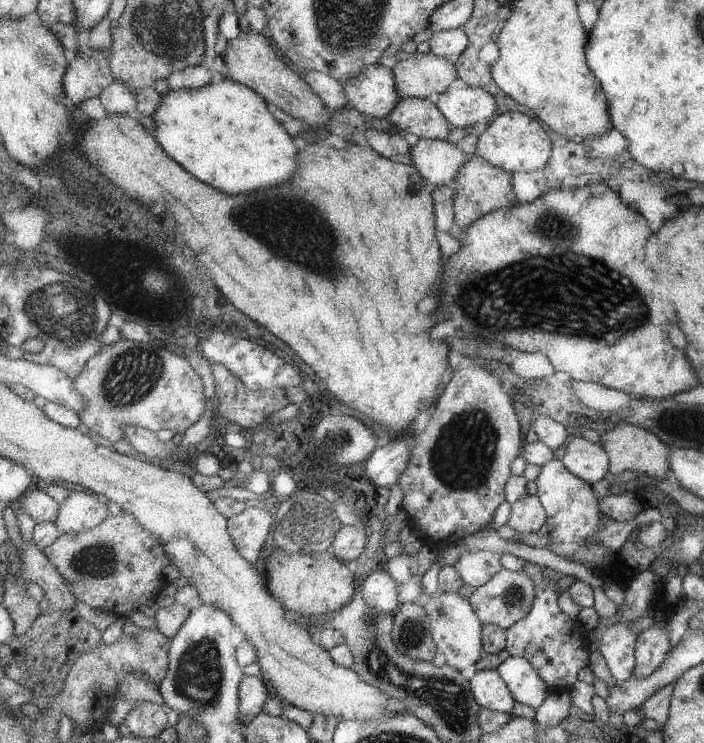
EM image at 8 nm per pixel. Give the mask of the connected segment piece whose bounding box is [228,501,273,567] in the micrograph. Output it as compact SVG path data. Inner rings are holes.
M272 502L251 508L228 519L228 529L243 556L260 567L259 556L273 526Z

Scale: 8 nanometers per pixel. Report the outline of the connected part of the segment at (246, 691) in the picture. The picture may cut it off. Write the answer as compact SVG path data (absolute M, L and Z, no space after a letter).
M245 676L240 682L240 713L246 721L265 712L265 700L269 700L271 694L265 683L259 676Z

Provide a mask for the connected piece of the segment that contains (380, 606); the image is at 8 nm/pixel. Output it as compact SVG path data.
M381 567L370 573L362 583L363 598L367 606L380 613L395 616L403 604L400 599L400 590L391 573Z

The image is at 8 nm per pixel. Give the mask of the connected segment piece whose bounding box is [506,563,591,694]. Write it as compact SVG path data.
M535 563L525 567L536 582L536 600L529 615L516 622L507 631L506 650L511 657L525 657L535 667L541 678L547 682L556 694L569 692L579 680L579 674L589 666L589 655L586 647L588 632L578 620L568 618L559 608L559 594L554 584L561 574L550 572L550 579L544 577L543 568Z

